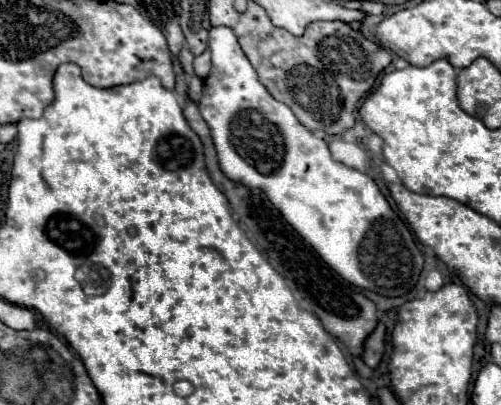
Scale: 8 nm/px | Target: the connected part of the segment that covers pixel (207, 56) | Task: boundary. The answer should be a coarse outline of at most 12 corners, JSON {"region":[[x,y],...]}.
{"region":[[205,49],[193,59],[199,79],[205,79],[211,69],[211,53]]}

